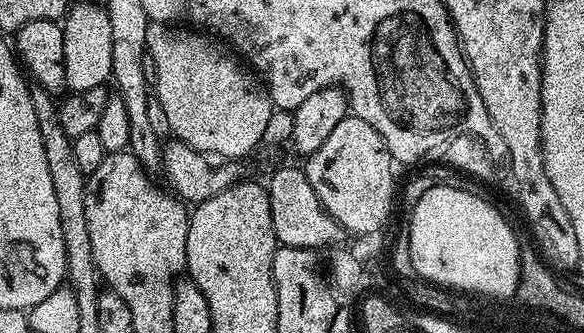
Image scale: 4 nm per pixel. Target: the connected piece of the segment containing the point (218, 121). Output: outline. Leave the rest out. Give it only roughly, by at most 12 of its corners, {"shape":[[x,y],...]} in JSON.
{"shape":[[151,23],[177,140],[218,159],[262,145],[265,84],[225,44]]}

